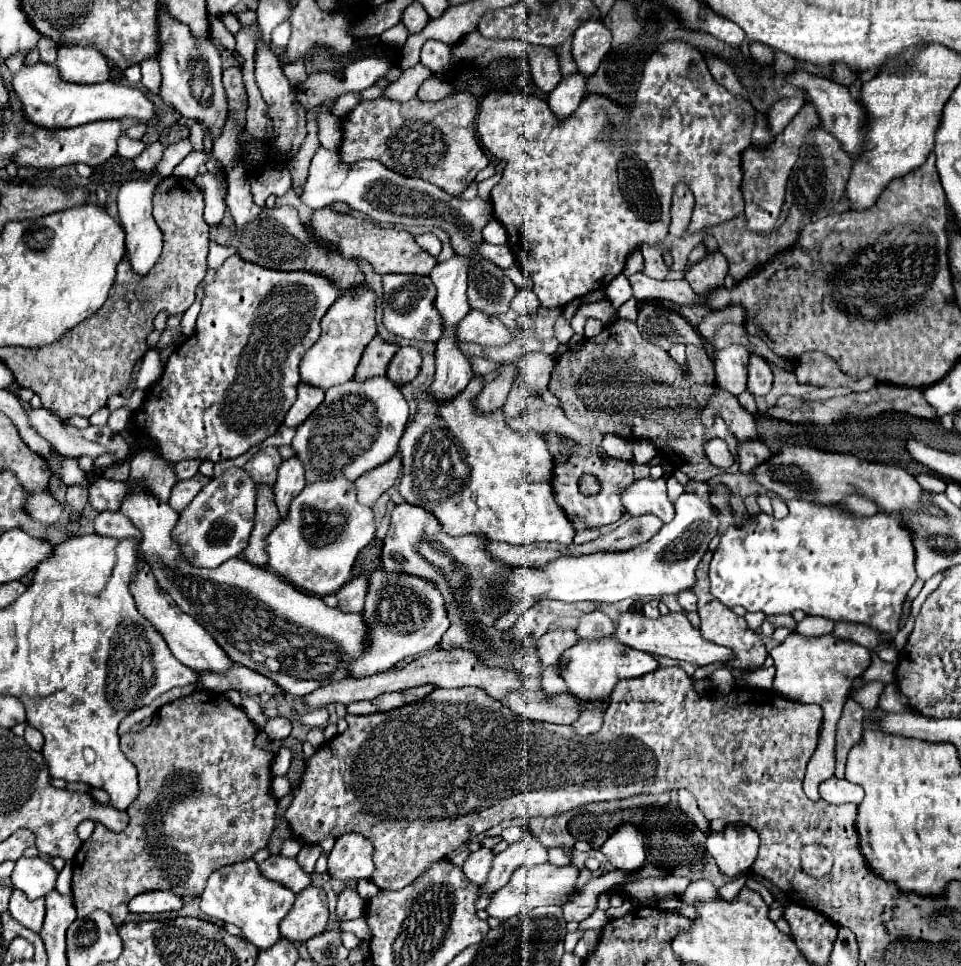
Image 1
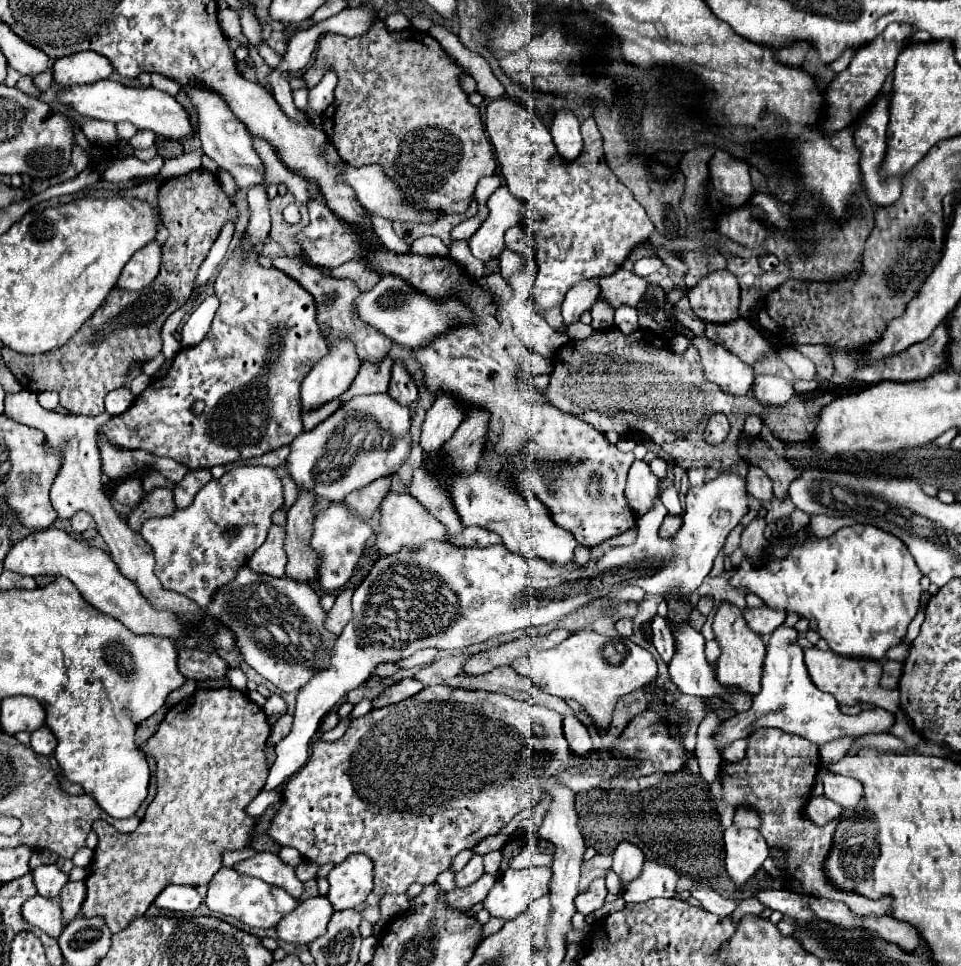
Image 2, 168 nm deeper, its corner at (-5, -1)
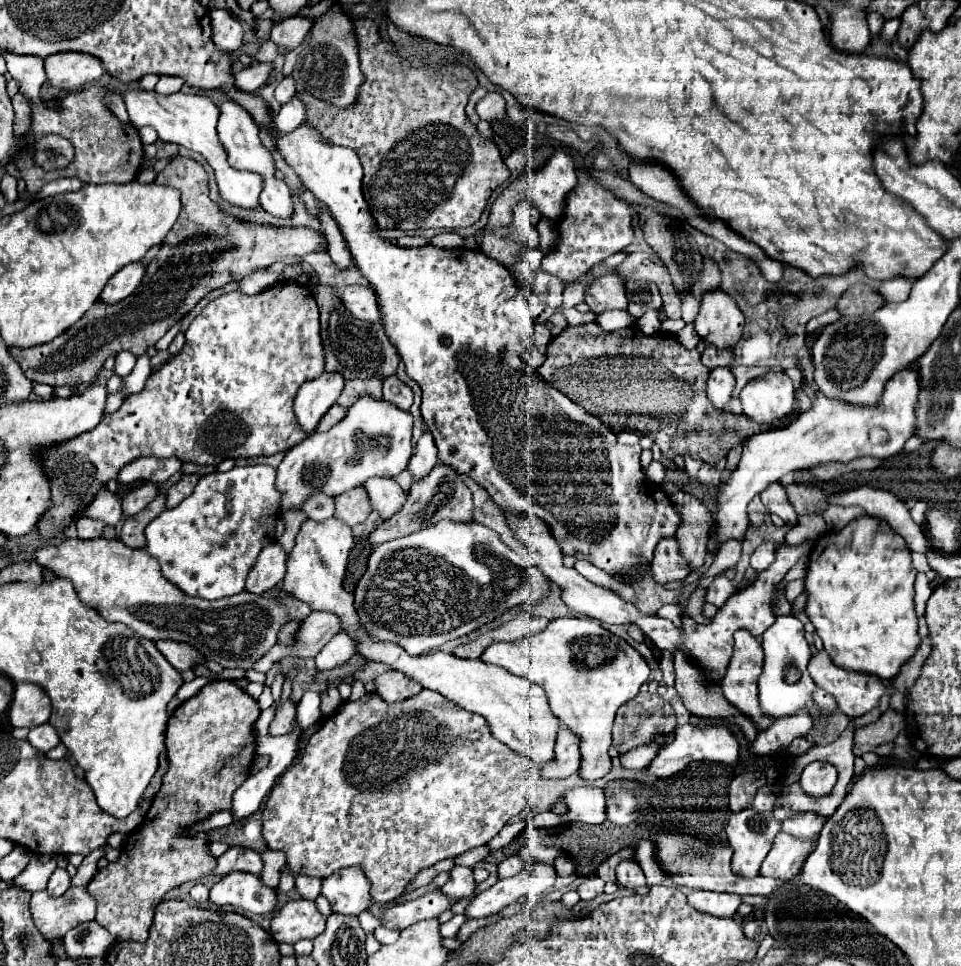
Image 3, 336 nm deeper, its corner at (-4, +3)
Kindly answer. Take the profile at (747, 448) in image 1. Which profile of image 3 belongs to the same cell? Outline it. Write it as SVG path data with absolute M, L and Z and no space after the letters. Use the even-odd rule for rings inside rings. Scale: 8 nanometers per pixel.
M774 483L774 485L768 485L762 493L760 493L760 499L764 503L764 507L768 509L768 513L776 513L788 527L794 527L798 525L798 515L792 507L792 503L788 501L786 497L786 491L780 483Z

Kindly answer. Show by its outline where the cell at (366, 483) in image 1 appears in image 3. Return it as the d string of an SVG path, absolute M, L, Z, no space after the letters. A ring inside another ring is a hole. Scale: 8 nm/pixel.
M354 487L338 497L334 497L334 517L348 523L350 527L364 523L368 519L368 515L372 513L370 509L370 499L366 497L366 491L362 487Z

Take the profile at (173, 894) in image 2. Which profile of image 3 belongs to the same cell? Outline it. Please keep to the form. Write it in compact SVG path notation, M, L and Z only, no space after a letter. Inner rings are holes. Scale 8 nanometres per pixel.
M196 883L196 885L190 889L190 897L192 897L192 901L196 901L196 903L206 903L206 901L208 901L208 893L210 893L210 887L206 887L204 883Z

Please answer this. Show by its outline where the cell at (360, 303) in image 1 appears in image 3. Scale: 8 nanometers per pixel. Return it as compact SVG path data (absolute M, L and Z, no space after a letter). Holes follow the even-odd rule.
M322 373L318 379L302 385L294 401L294 415L302 431L316 431L320 419L336 403L344 389L344 379L338 373Z

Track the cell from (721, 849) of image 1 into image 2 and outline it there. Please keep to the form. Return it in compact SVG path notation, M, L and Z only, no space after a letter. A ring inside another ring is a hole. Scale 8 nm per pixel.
M729 827L723 833L723 841L727 853L725 867L737 885L743 885L749 877L753 877L769 857L767 843L757 829Z

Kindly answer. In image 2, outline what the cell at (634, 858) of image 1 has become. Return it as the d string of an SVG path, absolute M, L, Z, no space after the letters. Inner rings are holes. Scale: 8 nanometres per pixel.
M621 841L613 851L613 871L621 877L623 883L633 881L641 873L643 861L645 861L643 851L629 841Z

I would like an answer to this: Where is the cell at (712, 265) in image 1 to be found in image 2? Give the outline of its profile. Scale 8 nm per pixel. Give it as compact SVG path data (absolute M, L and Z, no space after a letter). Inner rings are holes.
M727 269L713 271L697 281L687 293L697 317L713 323L727 323L739 313L739 283Z

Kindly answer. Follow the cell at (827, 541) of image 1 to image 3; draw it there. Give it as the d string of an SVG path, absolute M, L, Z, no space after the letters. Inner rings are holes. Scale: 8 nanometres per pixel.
M870 515L860 517L838 533L830 531L826 545L814 545L814 563L808 565L806 575L806 615L822 637L824 649L834 665L876 675L882 681L890 681L900 673L902 665L914 657L922 643L918 637L918 617L914 613L914 579L916 571L906 541L894 533L890 525Z

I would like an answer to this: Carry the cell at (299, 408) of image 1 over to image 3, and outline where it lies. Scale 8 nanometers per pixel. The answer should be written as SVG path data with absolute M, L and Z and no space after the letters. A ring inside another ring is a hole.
M340 405L330 407L330 411L322 417L322 421L320 421L320 425L318 425L318 431L328 431L328 429L332 429L332 427L338 425L344 417L346 417L346 409L344 409L344 407L340 407Z

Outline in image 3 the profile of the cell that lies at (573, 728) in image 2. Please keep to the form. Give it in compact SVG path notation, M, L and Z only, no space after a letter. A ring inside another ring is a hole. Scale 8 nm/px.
M560 725L556 747L554 747L554 759L550 763L544 763L540 767L540 775L544 779L564 779L578 771L580 765L580 753L578 753L578 737L570 733L564 725Z

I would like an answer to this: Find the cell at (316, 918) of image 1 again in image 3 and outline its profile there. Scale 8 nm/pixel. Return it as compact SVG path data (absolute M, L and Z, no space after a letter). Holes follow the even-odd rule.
M298 899L276 911L270 923L270 933L276 943L296 943L300 939L318 937L324 931L324 925L326 919L316 909L316 903Z

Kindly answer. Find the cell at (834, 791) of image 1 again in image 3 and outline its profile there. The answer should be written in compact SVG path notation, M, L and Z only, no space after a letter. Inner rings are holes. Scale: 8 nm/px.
M814 761L814 763L806 765L800 775L802 791L814 799L830 795L836 781L838 781L836 767L830 763L824 763L824 761Z

